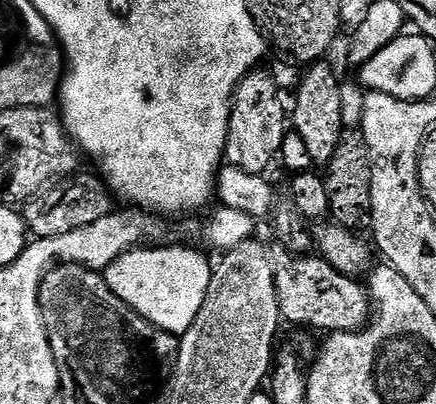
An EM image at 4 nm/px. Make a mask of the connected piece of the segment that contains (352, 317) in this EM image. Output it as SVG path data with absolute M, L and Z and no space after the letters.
M284 253L280 257L275 260L274 282L277 286L280 317L286 323L289 321L315 330L325 330L329 334L359 332L370 323L373 302L360 281L338 271L327 260L313 254L297 256Z

